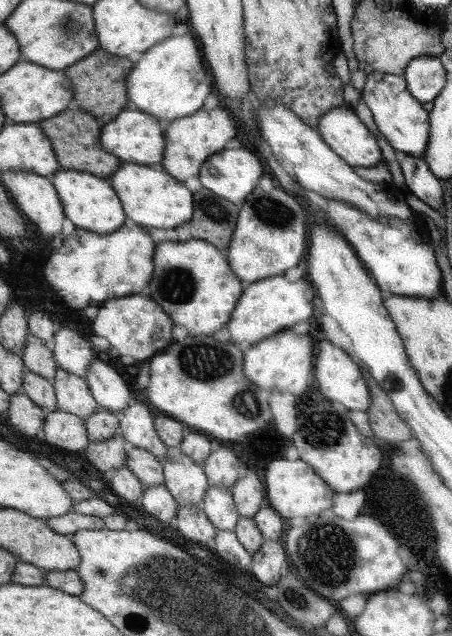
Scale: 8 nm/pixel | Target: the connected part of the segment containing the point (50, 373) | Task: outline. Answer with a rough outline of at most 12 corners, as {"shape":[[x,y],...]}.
{"shape":[[30,334],[21,354],[28,371],[53,381],[53,351]]}

